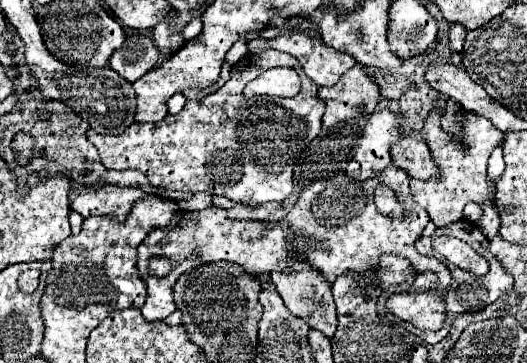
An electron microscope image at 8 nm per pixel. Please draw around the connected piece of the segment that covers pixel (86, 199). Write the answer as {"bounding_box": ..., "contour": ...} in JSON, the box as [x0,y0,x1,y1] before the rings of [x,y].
{"bounding_box":[71,184,143,220],"contour":[[[103,184],[103,186],[95,186],[95,188],[89,188],[85,192],[81,192],[71,208],[75,212],[79,212],[83,218],[89,218],[89,216],[111,216],[115,220],[123,220],[135,200],[139,200],[143,194],[141,188],[119,188],[119,186],[111,186],[111,184]]]}

